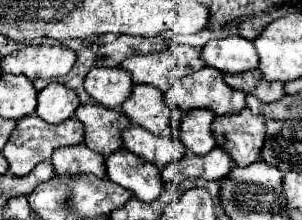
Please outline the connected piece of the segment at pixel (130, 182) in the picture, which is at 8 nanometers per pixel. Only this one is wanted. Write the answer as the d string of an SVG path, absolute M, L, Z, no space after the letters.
M126 149L106 157L108 179L130 189L138 199L150 203L164 191L164 181L158 167Z

